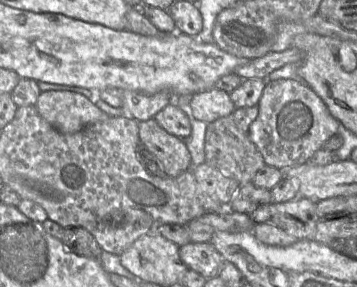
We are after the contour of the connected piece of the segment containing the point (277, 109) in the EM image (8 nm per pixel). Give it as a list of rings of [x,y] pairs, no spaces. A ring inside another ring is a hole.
[[[294,79],[267,80],[258,110],[248,136],[262,154],[265,164],[280,170],[308,162],[338,132],[340,124],[310,86]]]

